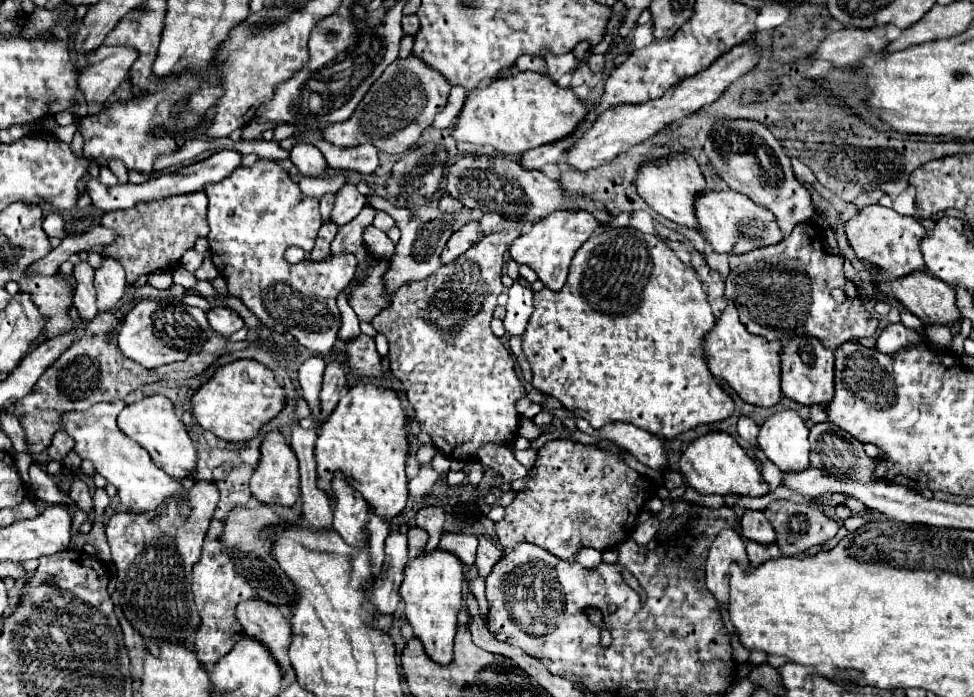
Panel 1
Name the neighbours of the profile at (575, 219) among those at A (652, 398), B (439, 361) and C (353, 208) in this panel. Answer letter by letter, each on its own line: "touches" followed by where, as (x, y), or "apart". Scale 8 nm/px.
A: touches (571, 262)
B: touches (512, 242)
C: apart

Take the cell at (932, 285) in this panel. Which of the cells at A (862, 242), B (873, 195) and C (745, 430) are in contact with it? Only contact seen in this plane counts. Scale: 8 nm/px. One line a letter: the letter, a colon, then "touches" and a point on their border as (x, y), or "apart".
A: touches (904, 275)
B: apart
C: apart

